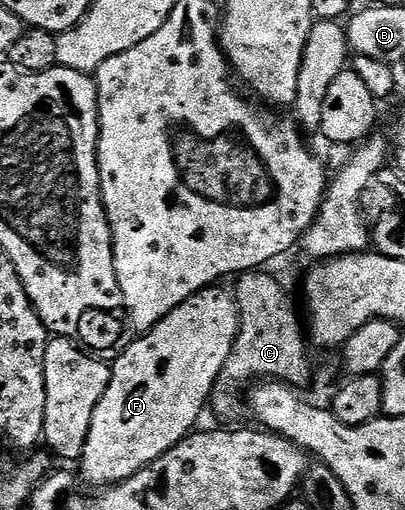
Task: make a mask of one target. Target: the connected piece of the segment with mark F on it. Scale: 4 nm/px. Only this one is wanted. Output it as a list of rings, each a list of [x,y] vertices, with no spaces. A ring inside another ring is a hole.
[[[206,288],[200,290],[197,294],[192,294],[187,300],[183,300],[183,304],[179,304],[167,316],[163,316],[163,320],[159,320],[151,329],[144,331],[143,336],[137,336],[137,339],[135,339],[133,343],[130,341],[128,345],[116,355],[116,357],[118,356],[117,359],[112,359],[107,392],[103,392],[103,400],[99,400],[99,404],[95,408],[95,416],[91,416],[91,428],[79,459],[79,465],[81,465],[79,474],[86,483],[94,482],[94,487],[104,488],[107,486],[115,486],[119,482],[126,482],[131,476],[138,474],[144,466],[150,466],[156,458],[166,454],[176,442],[180,442],[182,438],[186,437],[186,435],[196,427],[193,425],[196,424],[197,417],[201,414],[201,409],[207,406],[207,403],[212,399],[213,385],[216,384],[217,377],[219,377],[221,370],[227,364],[227,356],[231,356],[233,345],[237,339],[239,326],[236,297],[234,297],[230,291],[228,294],[225,290],[217,289],[221,288]]]

